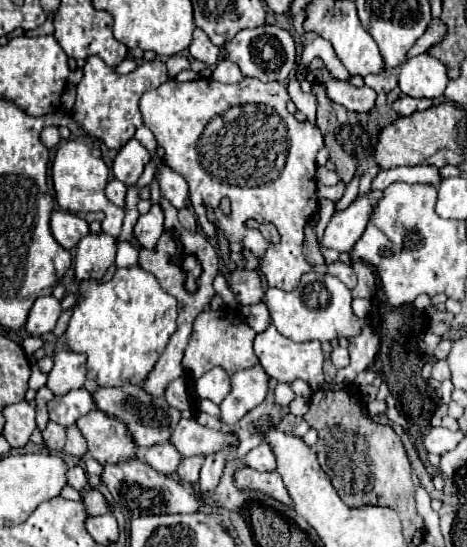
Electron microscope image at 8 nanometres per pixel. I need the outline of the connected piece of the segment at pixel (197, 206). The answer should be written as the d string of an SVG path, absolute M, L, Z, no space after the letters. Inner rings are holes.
M245 77L241 83L219 83L213 79L195 79L189 83L167 81L161 87L147 91L139 109L143 115L143 123L153 131L157 145L165 149L165 165L183 175L189 185L189 201L197 213L197 223L207 237L215 235L215 227L205 217L205 205L215 209L217 221L227 237L227 241L241 243L247 251L251 251L259 259L259 271L265 277L269 287L277 287L281 291L297 289L301 275L313 269L303 257L303 227L317 213L319 197L317 197L317 163L315 157L323 143L323 135L317 125L311 121L297 121L291 113L287 113L285 103L289 101L287 89L273 81L261 83L259 79ZM221 197L231 199L231 215L223 215L219 211ZM253 219L259 223L273 223L281 235L279 243L269 243L257 229L247 229L245 223Z

